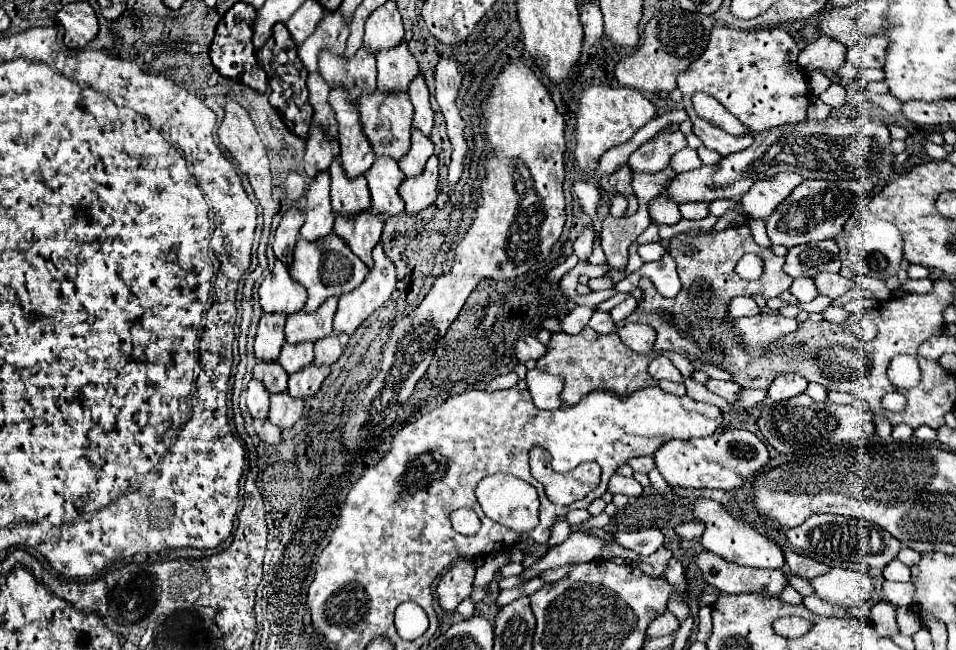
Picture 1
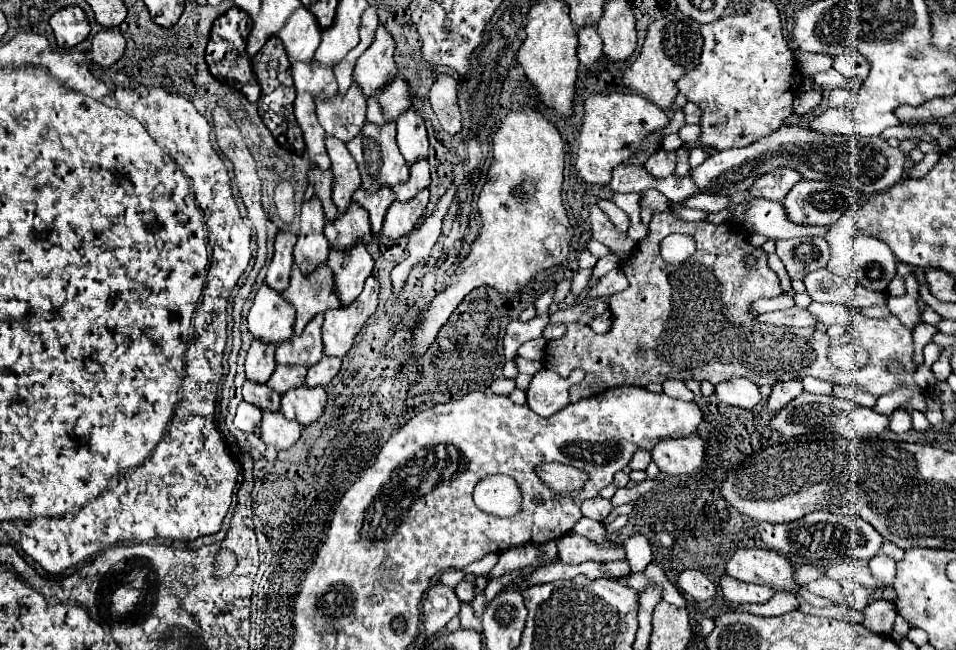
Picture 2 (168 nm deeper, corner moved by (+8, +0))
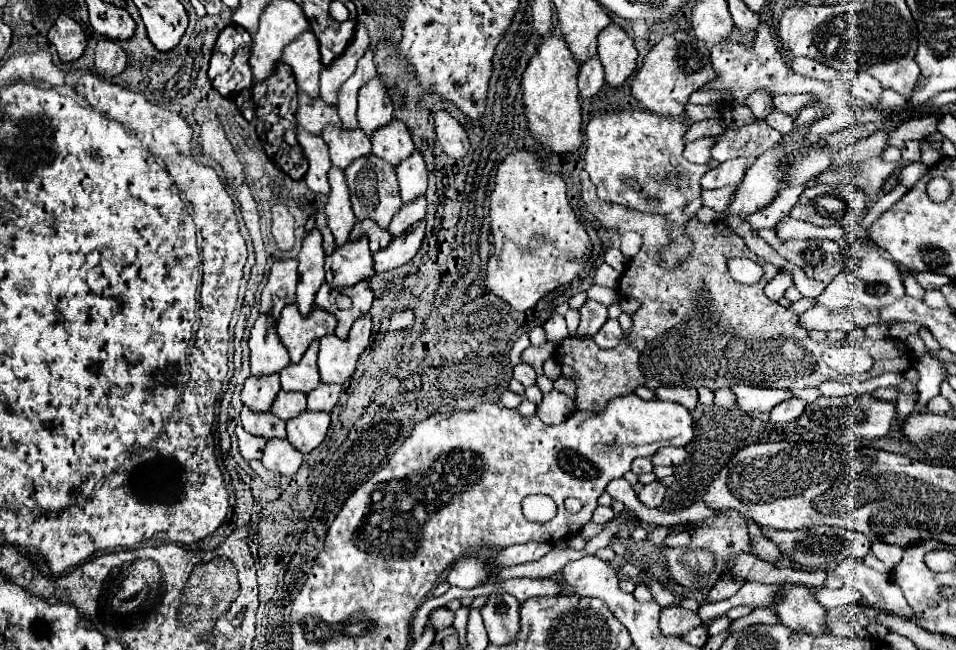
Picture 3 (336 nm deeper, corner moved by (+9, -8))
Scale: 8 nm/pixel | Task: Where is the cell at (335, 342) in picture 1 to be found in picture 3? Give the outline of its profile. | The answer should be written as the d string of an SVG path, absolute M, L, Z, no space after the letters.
M320 383L312 393L308 393L308 409L310 411L332 411L338 403L338 395L342 391L342 385L338 383Z

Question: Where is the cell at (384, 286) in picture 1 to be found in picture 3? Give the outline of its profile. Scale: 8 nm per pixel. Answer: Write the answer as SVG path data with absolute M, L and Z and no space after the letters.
M364 313L354 321L346 339L340 339L336 335L324 335L320 339L318 367L322 381L344 383L354 373L360 353L368 347L370 327L372 317L370 313Z

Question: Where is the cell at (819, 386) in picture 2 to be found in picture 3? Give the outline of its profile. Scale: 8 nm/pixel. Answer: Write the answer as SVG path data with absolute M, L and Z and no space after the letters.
M828 381L818 387L822 397L841 397L851 393L850 383L840 383L840 381Z

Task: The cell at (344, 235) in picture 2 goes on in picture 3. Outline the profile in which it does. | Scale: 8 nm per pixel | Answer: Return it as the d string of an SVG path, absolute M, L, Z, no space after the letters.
M362 235L354 241L346 241L344 245L336 247L334 253L326 255L326 283L330 283L334 289L338 287L350 287L350 285L356 285L356 281L362 281L362 279L370 279L374 275L374 259L372 259L372 253L370 253L370 247L368 247L368 239Z

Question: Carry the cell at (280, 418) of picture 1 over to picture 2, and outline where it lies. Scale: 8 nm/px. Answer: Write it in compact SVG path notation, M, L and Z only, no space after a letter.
M263 413L261 439L265 445L273 445L277 451L289 449L301 437L301 425L285 419L281 413Z

